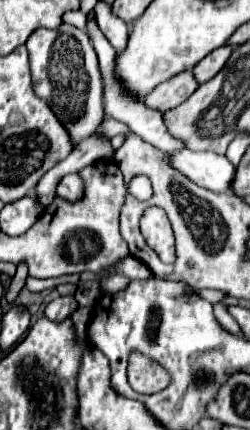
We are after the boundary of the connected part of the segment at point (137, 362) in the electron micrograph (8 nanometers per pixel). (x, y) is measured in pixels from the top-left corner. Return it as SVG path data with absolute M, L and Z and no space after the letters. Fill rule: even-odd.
M134 350L128 360L128 382L136 392L154 394L168 386L170 374L158 362L152 362Z

